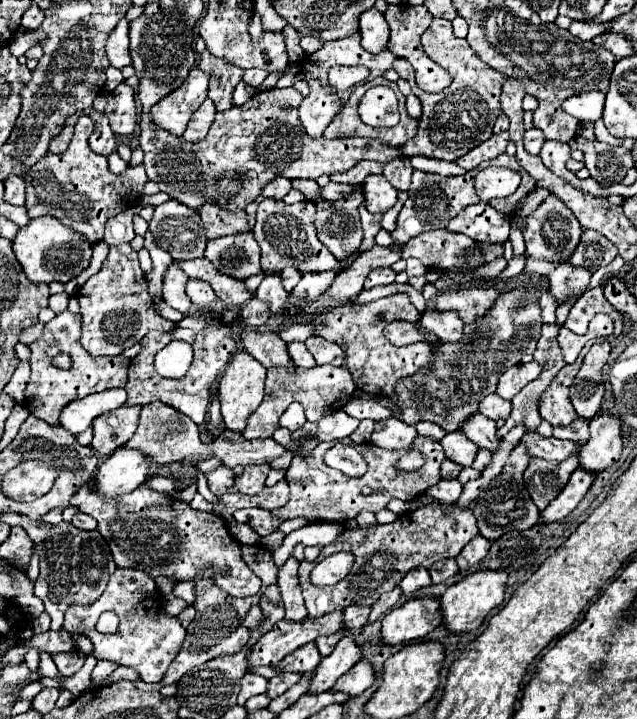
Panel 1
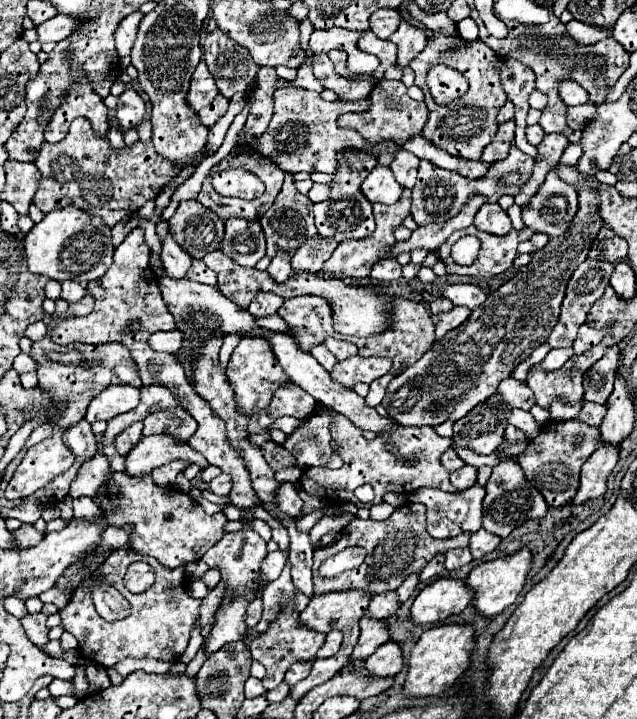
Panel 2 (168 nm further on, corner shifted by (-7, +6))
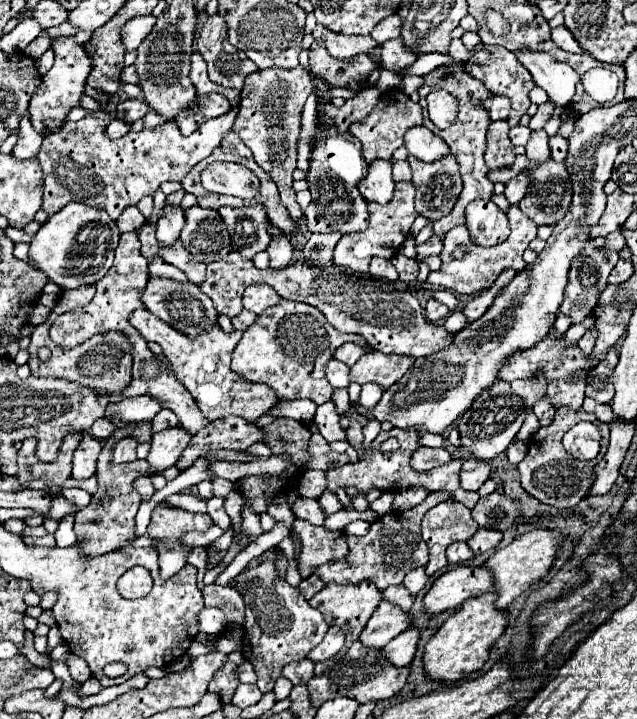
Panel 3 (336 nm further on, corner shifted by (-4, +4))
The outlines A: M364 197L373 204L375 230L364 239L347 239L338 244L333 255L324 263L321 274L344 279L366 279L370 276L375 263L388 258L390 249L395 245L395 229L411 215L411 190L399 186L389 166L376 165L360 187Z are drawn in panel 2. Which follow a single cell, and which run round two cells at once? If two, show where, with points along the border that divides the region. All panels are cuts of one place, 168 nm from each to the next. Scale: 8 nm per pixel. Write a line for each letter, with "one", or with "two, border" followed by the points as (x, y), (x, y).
A: two, border (403, 188), (395, 202), (391, 204), (375, 202), (373, 204)

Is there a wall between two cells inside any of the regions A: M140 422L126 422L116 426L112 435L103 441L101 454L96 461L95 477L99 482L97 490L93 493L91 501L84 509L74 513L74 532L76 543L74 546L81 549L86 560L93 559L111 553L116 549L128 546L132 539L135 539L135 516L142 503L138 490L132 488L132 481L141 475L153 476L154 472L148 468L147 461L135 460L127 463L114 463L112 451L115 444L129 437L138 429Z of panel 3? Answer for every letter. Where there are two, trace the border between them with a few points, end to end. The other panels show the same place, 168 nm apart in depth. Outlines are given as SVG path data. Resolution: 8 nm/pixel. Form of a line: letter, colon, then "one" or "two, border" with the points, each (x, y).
A: one

